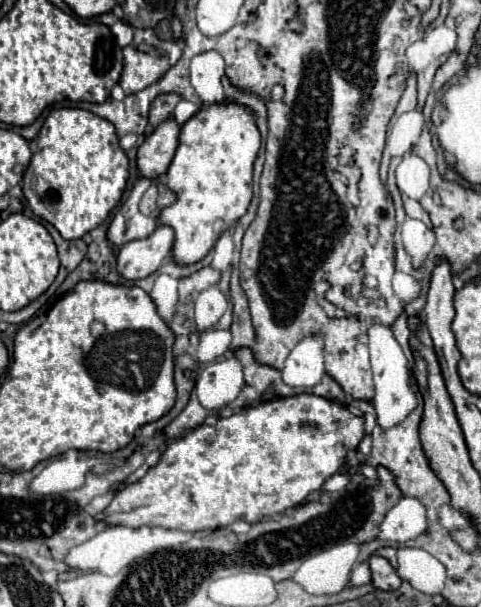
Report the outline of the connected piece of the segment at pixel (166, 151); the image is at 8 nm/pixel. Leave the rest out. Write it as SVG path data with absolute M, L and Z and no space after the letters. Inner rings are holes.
M168 118L146 136L144 144L138 148L138 170L142 176L156 178L156 174L164 174L168 170L178 148L180 128L182 126L174 118Z

